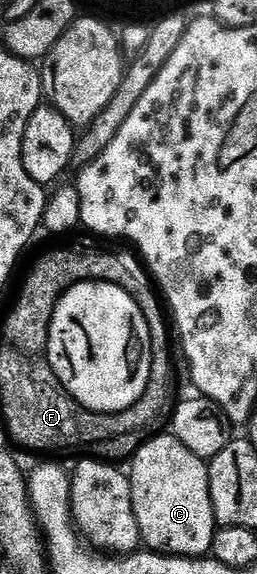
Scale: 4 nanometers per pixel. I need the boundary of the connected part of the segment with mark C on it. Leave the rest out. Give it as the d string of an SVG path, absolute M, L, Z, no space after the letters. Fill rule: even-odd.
M157 434L149 440L137 453L133 456L133 465L127 468L129 485L131 486L131 502L135 510L135 518L139 522L139 530L141 531L142 545L148 551L158 553L162 556L179 556L182 558L201 558L206 555L213 547L213 536L217 533L219 527L217 523L217 515L213 513L213 503L211 502L211 490L209 489L209 469L206 461L201 460L195 454L191 454L191 450L187 450L187 446L183 446L183 442L179 442L177 437L172 434Z

